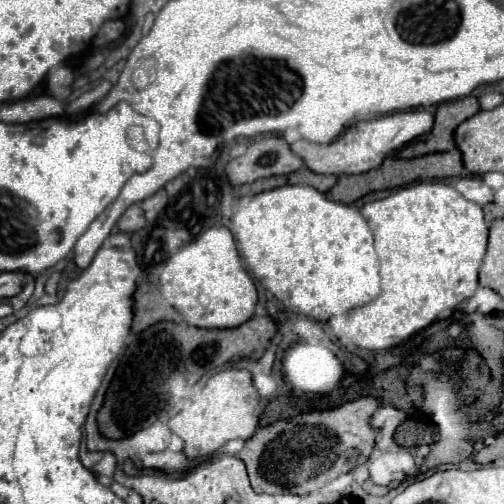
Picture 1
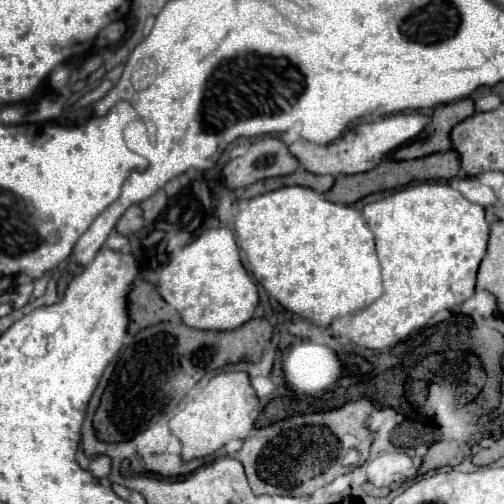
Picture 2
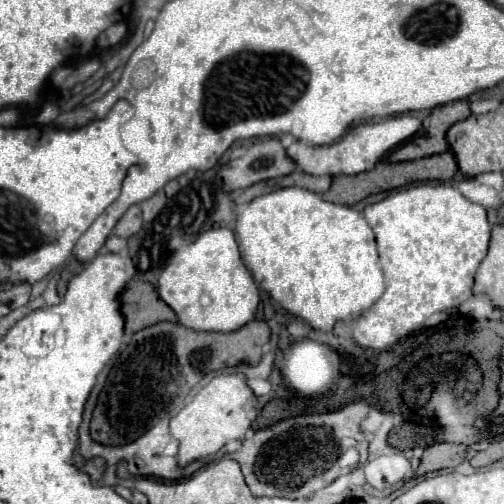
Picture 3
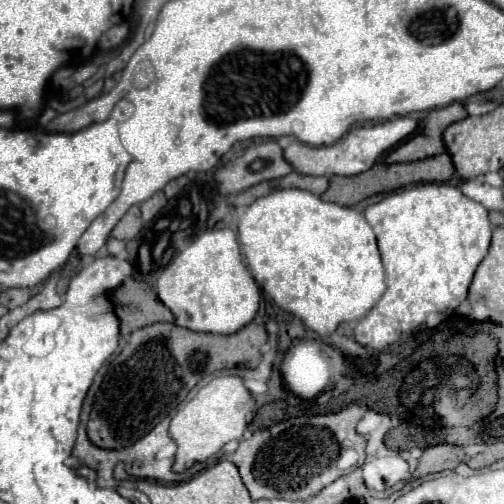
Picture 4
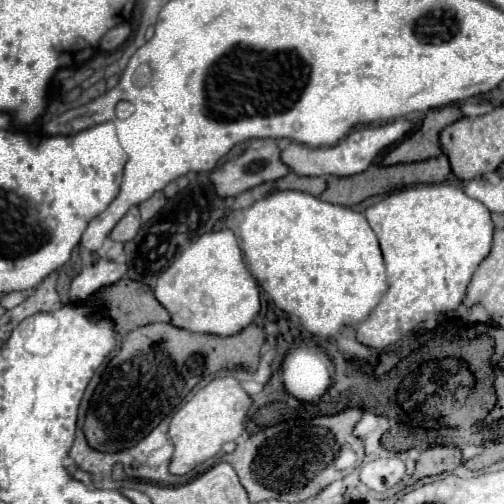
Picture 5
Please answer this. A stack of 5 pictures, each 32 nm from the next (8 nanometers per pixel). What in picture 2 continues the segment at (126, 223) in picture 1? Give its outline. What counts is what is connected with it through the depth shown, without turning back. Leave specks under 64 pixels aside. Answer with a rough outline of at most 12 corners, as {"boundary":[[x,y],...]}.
{"boundary":[[130,206],[116,232],[130,236],[144,226],[140,206]]}

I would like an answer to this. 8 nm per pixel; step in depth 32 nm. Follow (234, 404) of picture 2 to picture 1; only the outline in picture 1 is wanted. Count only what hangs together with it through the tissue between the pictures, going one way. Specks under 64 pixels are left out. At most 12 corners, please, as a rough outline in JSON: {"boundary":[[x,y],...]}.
{"boundary":[[222,370],[168,426],[186,458],[258,426],[248,370]]}

